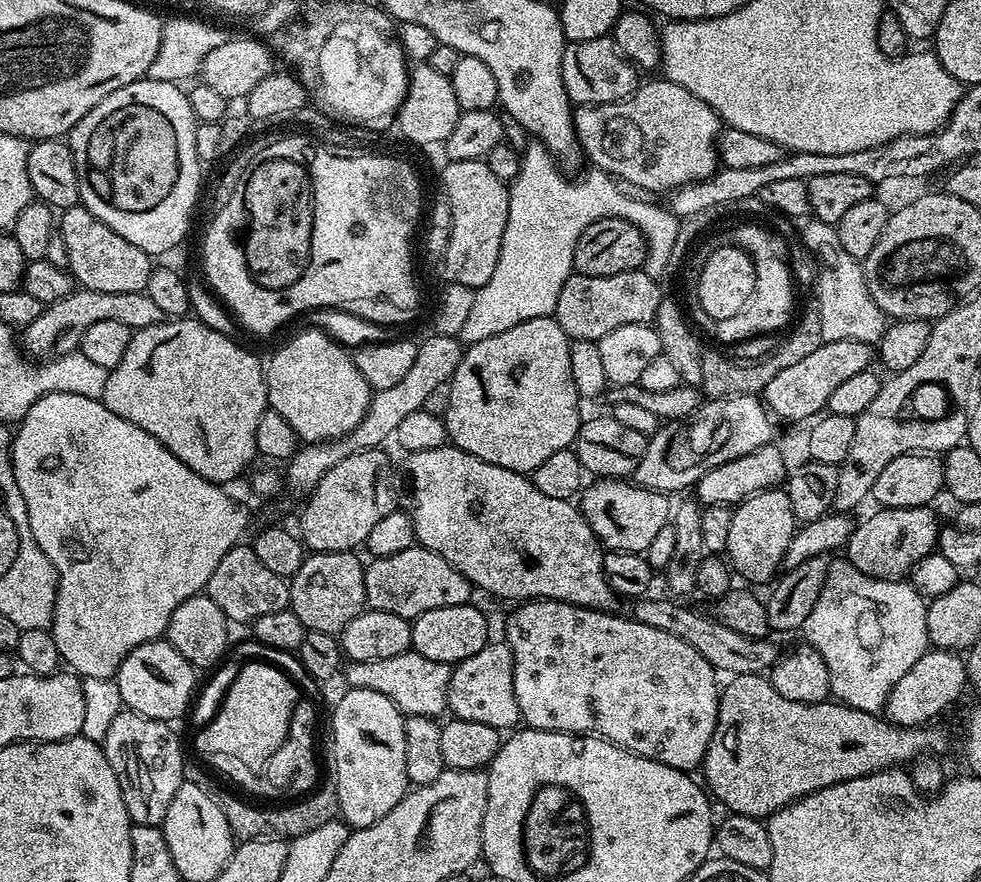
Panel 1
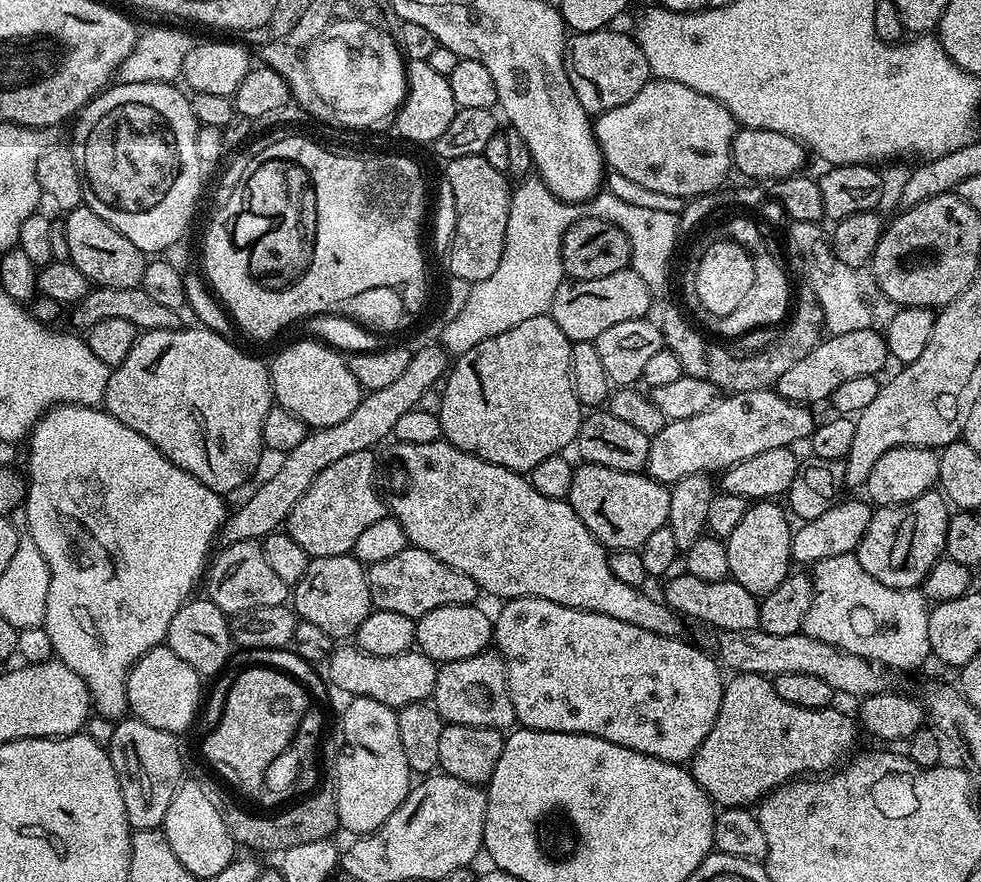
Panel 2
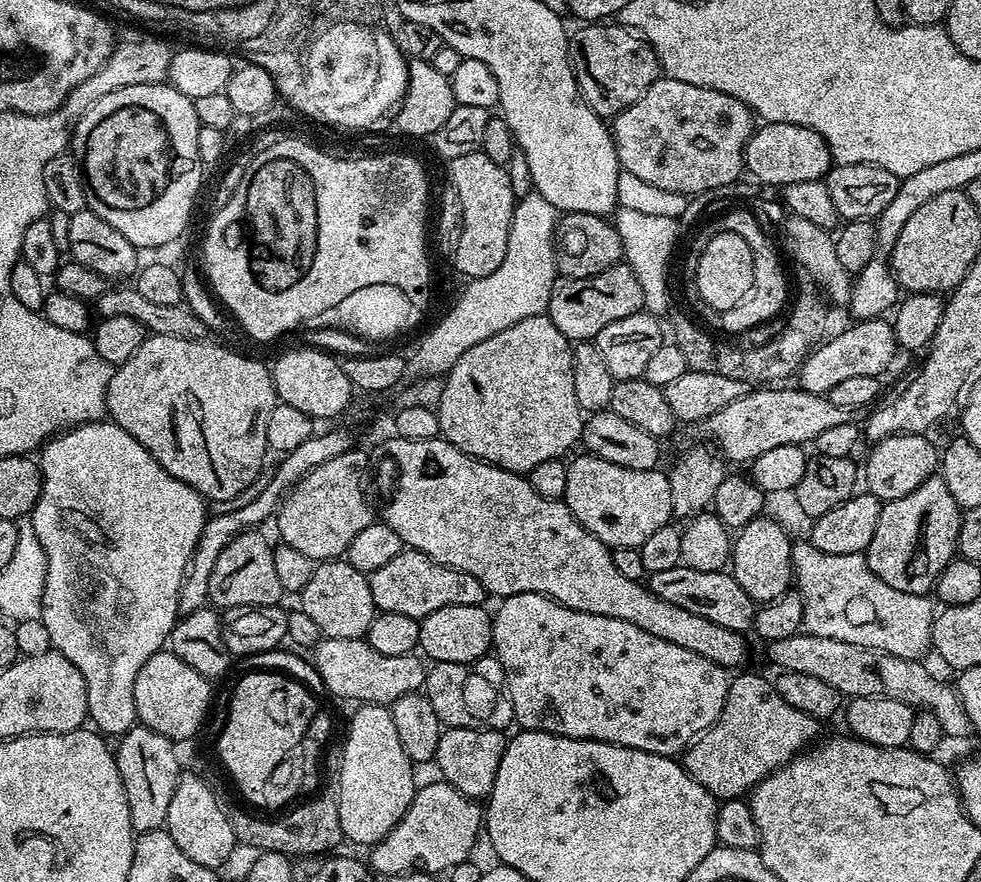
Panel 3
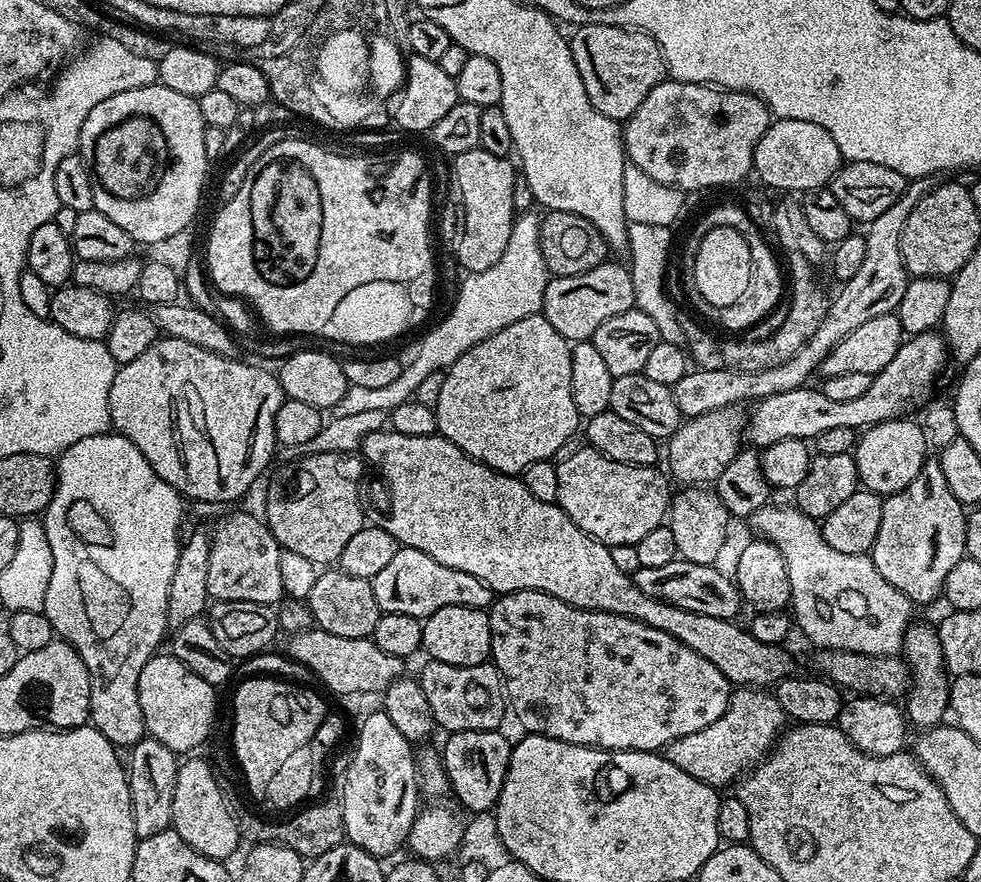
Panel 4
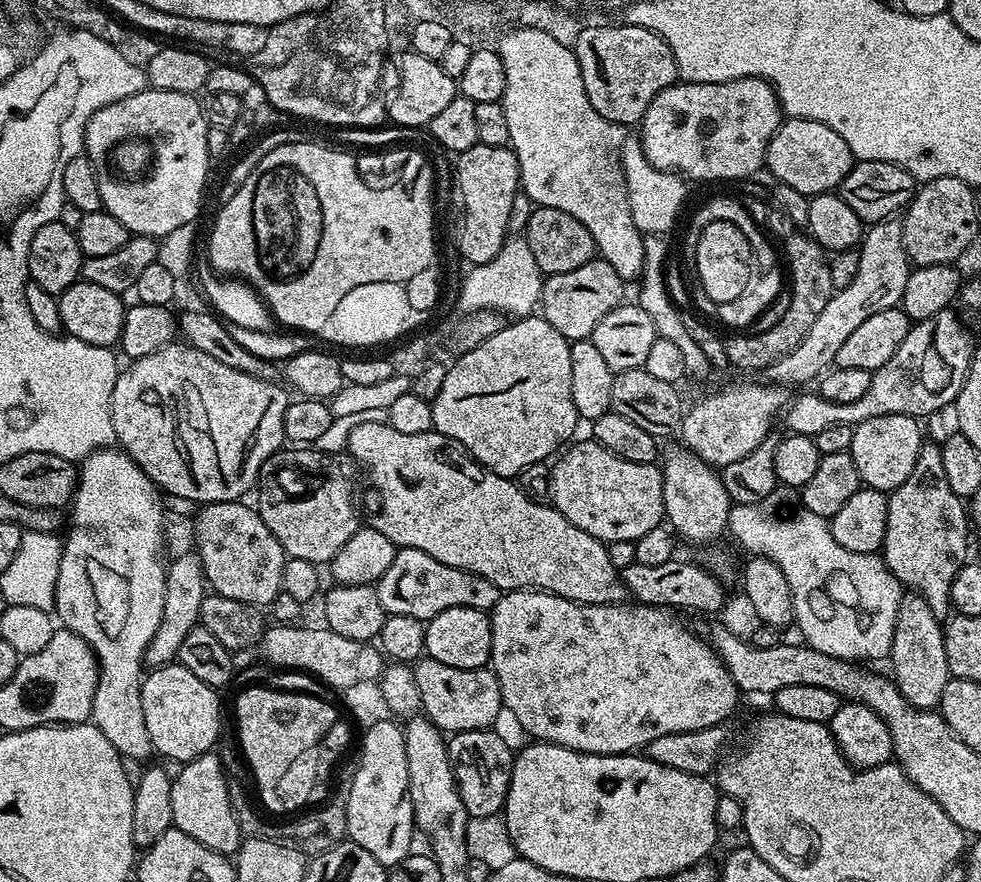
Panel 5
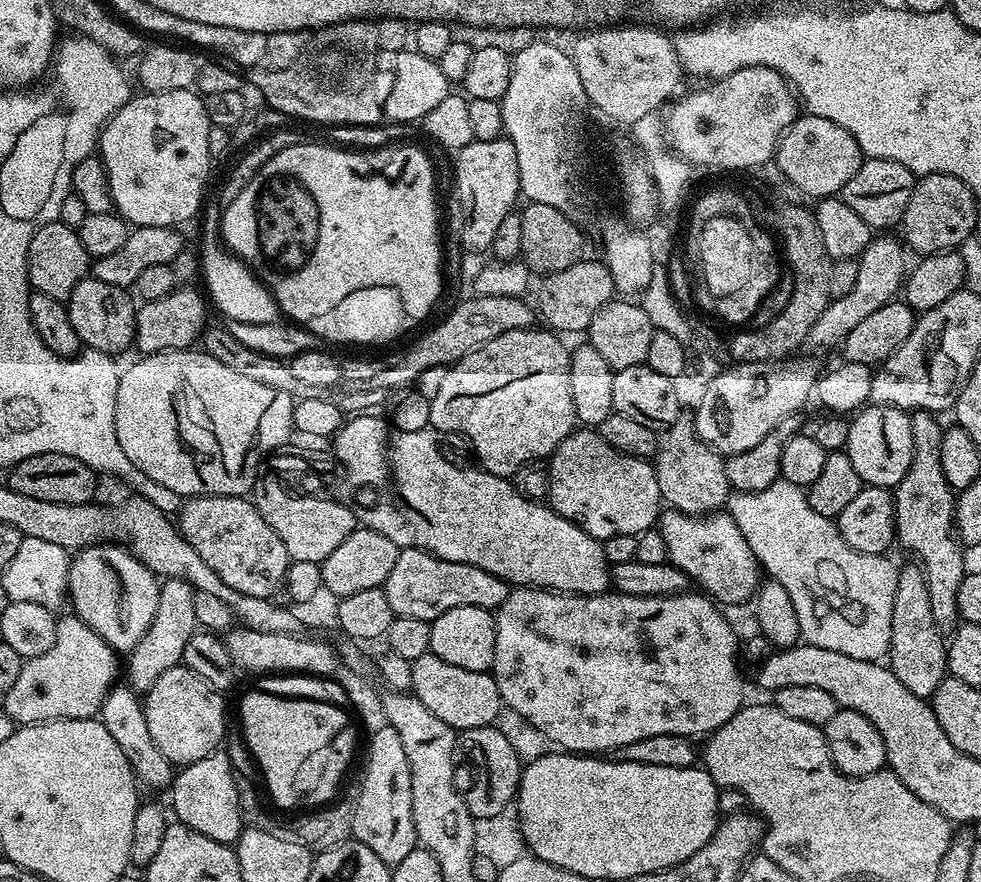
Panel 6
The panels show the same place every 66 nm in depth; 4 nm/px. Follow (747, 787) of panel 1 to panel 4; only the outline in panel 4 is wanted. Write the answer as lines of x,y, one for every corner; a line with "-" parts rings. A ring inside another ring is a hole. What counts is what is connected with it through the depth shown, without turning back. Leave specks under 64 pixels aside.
740,686
729,695
726,710
718,722
710,722
710,726
698,730
698,734
686,734
686,738
670,742
662,754
674,762
678,770
686,770
690,778
698,778
698,782
706,782
711,788
720,790
723,784
731,785
755,768
772,751
785,728
784,711
771,691

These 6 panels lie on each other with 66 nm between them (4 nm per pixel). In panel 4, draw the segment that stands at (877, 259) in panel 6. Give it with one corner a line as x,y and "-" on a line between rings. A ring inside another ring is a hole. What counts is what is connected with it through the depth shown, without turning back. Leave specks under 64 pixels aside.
931,179
913,180
904,189
904,193
894,206
890,206
878,218
867,221
866,230
863,229
862,235
866,242
866,254
862,258
862,266
858,269
858,274
854,278
843,281
839,285
840,293
828,305
828,313
818,326
818,330
794,354
794,358
788,358
778,366
772,366
766,370
734,370
733,368
722,367
718,370
702,370
696,368
689,370
679,382
671,385
674,394
674,402
678,402
678,410
681,417
691,418
708,414
710,410
720,410
731,406
741,405
744,401
755,402
766,398
770,394
786,394
786,390
798,390
809,383
808,380
813,375
817,375
821,362
846,338
846,334
858,330
865,322
870,322
870,318
878,318
887,312
895,312
898,305
902,302
902,294
906,294
906,286
910,279
908,271
904,269
902,262
900,239
906,218
910,218
910,210
918,206
918,202
927,192
934,187

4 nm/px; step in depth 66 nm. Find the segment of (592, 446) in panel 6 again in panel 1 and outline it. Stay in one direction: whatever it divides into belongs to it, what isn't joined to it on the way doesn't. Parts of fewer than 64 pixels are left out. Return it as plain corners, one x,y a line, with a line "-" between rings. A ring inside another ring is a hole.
596,478
591,482
592,485
589,483
583,489
578,507
584,521
605,549
642,554
657,536
658,530
670,523
669,497
665,493
642,488
624,478

